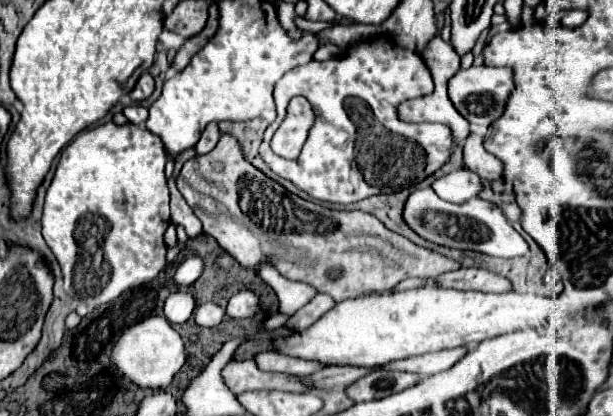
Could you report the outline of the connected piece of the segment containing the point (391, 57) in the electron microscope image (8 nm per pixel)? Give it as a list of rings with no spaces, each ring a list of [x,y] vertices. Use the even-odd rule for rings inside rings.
[[[379,33],[367,41],[359,41],[351,45],[343,55],[327,59],[327,61],[309,61],[301,67],[295,67],[287,71],[279,83],[275,85],[275,107],[277,107],[277,119],[267,127],[263,135],[263,143],[259,147],[261,159],[269,165],[273,173],[279,177],[291,181],[297,189],[305,191],[309,197],[317,201],[327,201],[327,203],[339,203],[339,205],[351,205],[357,203],[365,197],[379,195],[379,193],[397,193],[399,189],[407,189],[411,185],[417,185],[423,181],[427,175],[435,173],[451,155],[453,141],[451,141],[451,131],[443,123],[407,123],[401,121],[397,115],[399,103],[411,98],[421,97],[431,94],[434,90],[431,73],[427,65],[423,63],[421,55],[399,47],[391,37],[385,33]],[[293,97],[305,97],[317,119],[315,125],[309,131],[309,137],[299,153],[297,159],[289,161],[279,155],[275,155],[269,147],[269,141],[281,121],[285,119],[285,109]]]

